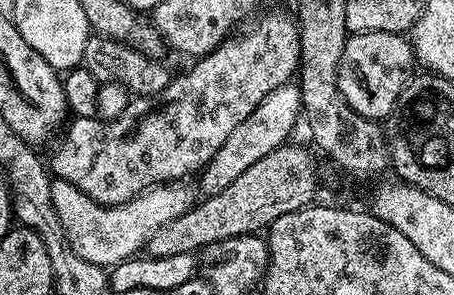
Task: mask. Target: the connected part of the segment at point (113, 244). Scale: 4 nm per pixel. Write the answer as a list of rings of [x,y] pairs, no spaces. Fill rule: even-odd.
[[[56,179],[52,183],[52,206],[58,211],[68,244],[82,255],[82,259],[105,267],[120,265],[137,256],[147,246],[154,231],[162,231],[162,227],[178,219],[178,215],[186,215],[193,204],[192,193],[184,183],[154,185],[125,205],[99,205],[69,181]]]

